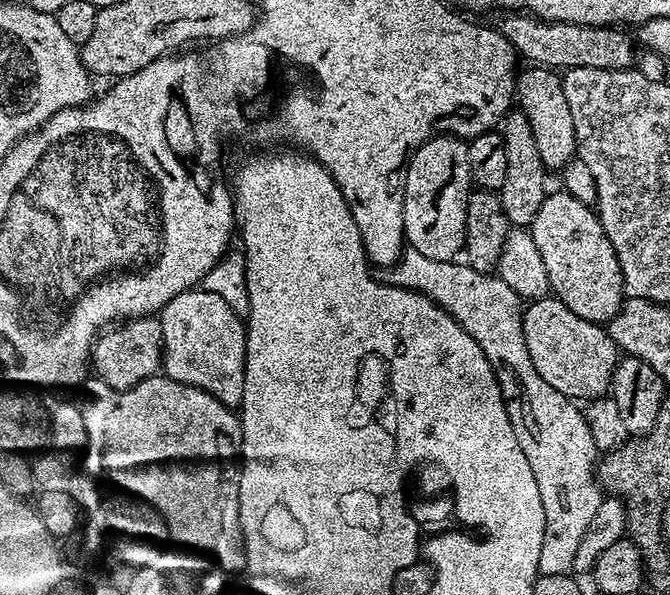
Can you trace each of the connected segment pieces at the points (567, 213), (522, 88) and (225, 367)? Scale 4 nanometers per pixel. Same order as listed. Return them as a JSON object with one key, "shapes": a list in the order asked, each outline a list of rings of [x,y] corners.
{"shapes":[[[[552,190],[544,197],[542,210],[538,210],[530,231],[534,238],[534,246],[538,246],[539,252],[542,253],[551,295],[561,300],[570,310],[574,310],[578,318],[586,318],[601,326],[613,320],[624,305],[626,293],[618,254],[614,254],[614,246],[610,246],[610,238],[606,238],[606,230],[602,226],[599,215],[589,205],[578,202],[578,198],[574,198],[568,192]]],[[[528,66],[516,77],[515,99],[519,111],[526,114],[530,130],[534,130],[534,142],[545,169],[563,169],[576,156],[576,135],[574,117],[570,115],[570,102],[566,102],[566,90],[559,71],[539,66]]],[[[203,290],[170,298],[158,319],[164,335],[163,375],[214,394],[227,408],[239,406],[244,389],[245,321],[226,306],[221,296]]]]}

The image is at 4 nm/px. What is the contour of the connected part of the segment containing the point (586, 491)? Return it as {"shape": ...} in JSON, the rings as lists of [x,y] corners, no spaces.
{"shape":[[[405,247],[404,255],[396,261],[387,273],[387,283],[397,284],[403,288],[415,288],[423,296],[429,296],[440,308],[445,308],[458,323],[482,346],[482,354],[492,364],[500,389],[506,402],[506,410],[510,414],[510,426],[514,426],[514,435],[518,437],[518,446],[522,446],[522,454],[530,462],[530,470],[534,470],[534,482],[538,482],[538,494],[542,494],[542,510],[546,514],[546,530],[542,538],[542,554],[538,554],[537,573],[569,575],[574,566],[574,553],[582,546],[582,534],[586,534],[586,526],[594,519],[594,513],[602,499],[602,489],[596,478],[598,449],[594,446],[594,438],[590,438],[590,426],[586,422],[581,405],[571,400],[566,394],[558,394],[554,386],[548,385],[542,374],[534,370],[534,361],[530,359],[530,350],[526,350],[524,337],[524,308],[518,294],[500,280],[499,275],[485,274],[474,270],[467,262],[456,260],[435,260],[426,258],[426,254],[418,254],[418,250]]]}

